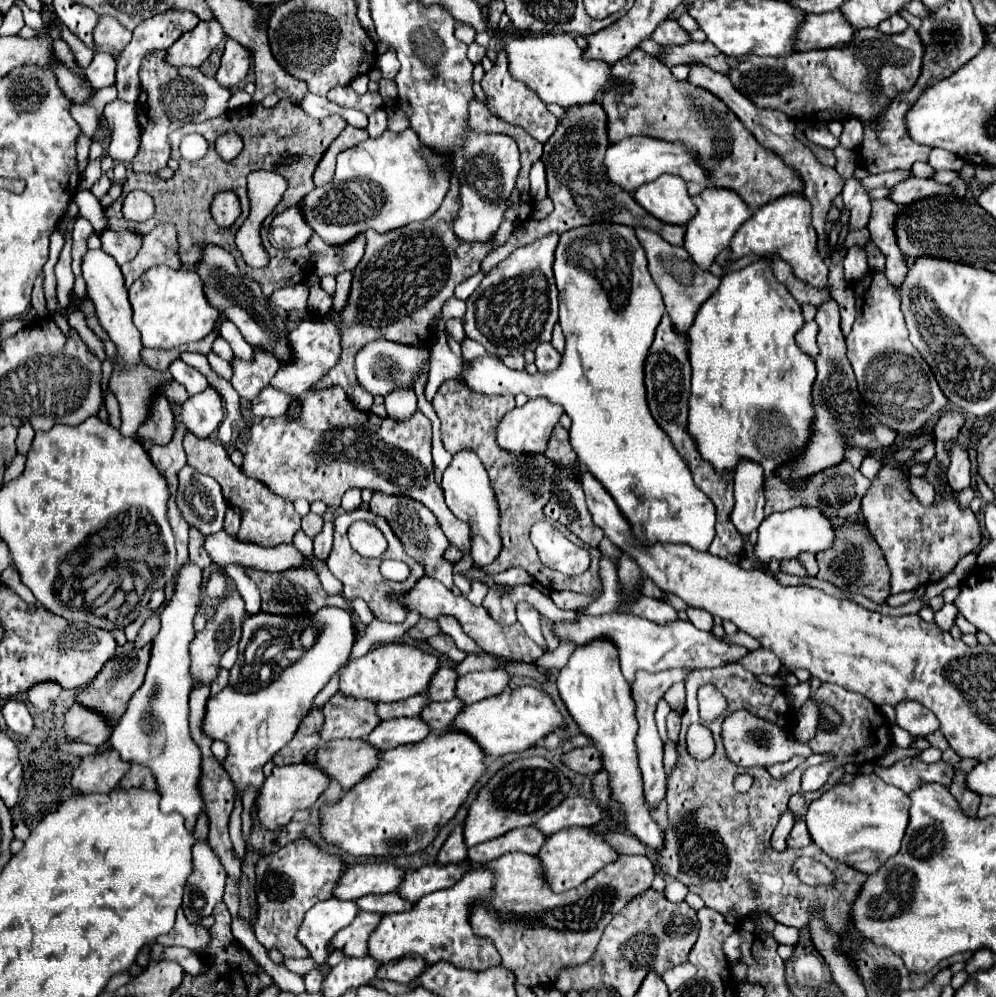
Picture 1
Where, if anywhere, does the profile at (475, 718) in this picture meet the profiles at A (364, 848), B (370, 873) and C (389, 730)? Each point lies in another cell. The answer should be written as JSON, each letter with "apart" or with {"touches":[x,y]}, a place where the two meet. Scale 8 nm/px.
{"A":{"touches":[473,739]},"B":"apart","C":"apart"}

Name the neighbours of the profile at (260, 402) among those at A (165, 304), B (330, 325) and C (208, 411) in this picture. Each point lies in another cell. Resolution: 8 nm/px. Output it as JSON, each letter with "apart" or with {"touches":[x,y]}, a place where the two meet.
{"A":"apart","B":{"touches":[282,391]},"C":"apart"}

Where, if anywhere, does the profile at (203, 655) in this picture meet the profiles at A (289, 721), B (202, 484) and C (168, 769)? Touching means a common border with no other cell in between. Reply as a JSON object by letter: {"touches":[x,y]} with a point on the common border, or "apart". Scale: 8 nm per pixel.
{"A":{"touches":[241,629]},"B":"apart","C":{"touches":[189,661]}}

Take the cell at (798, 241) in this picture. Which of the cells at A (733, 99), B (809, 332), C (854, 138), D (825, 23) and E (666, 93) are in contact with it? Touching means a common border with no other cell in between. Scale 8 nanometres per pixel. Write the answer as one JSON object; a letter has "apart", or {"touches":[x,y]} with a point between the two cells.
{"A":{"touches":[812,225]},"B":"apart","C":"apart","D":"apart","E":{"touches":[777,197]}}

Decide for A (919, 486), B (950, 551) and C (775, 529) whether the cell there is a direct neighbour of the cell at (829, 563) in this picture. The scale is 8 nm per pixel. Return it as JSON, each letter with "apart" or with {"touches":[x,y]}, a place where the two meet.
{"A":"apart","B":{"touches":[882,553]},"C":{"touches":[833,543]}}

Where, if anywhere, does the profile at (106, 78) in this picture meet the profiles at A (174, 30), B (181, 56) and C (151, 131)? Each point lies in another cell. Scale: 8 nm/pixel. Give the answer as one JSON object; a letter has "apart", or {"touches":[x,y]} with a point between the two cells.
{"A":{"touches":[115,72]},"B":"apart","C":"apart"}

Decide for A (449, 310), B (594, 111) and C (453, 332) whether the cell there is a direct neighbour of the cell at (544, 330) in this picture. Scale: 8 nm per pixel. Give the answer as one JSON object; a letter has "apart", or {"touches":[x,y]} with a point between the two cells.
{"A":{"touches":[465,310]},"B":{"touches":[523,245]},"C":{"touches":[464,328]}}

